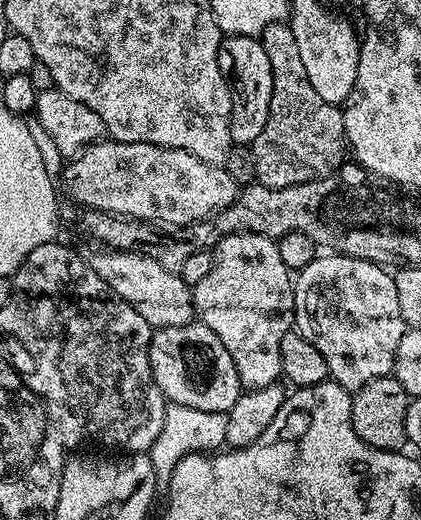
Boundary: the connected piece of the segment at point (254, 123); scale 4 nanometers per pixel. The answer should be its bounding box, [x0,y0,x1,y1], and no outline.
[218,35,272,145]

